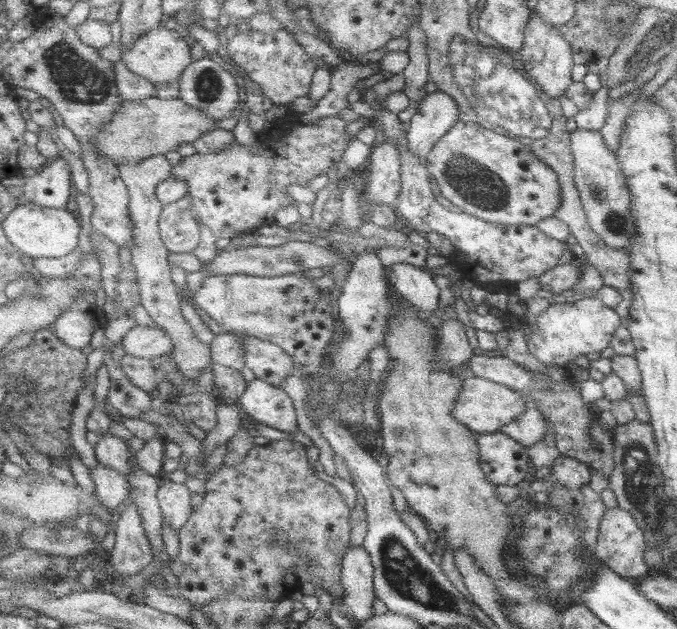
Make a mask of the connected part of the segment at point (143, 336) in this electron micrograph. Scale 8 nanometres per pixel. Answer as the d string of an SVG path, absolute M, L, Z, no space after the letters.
M136 325L121 340L124 352L141 358L153 359L174 350L173 339L162 329Z

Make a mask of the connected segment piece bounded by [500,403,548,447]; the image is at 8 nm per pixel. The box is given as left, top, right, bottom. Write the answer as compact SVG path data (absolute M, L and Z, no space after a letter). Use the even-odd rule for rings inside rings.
M526 403L525 412L515 422L506 424L500 431L529 447L543 439L547 430L547 422L539 409Z

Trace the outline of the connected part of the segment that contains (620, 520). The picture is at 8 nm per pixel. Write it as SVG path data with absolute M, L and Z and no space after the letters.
M607 507L600 519L600 525L597 529L598 536L591 553L601 564L610 568L620 577L636 577L646 574L648 568L643 563L644 540L641 529L629 516L628 512L621 510L619 507Z

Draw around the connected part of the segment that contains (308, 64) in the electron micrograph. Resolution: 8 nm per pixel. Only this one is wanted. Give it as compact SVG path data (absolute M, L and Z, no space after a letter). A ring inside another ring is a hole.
M281 29L273 34L254 30L247 33L238 32L227 41L228 60L235 62L245 77L254 80L263 88L263 94L275 105L288 106L299 96L307 97L310 93L317 66L314 58L307 52L293 34L287 29Z

